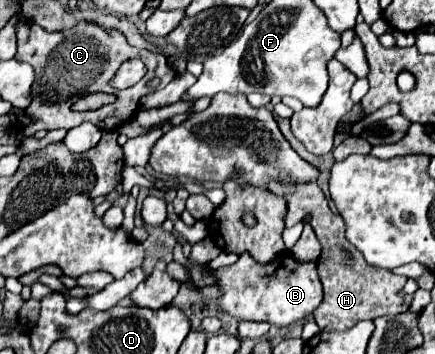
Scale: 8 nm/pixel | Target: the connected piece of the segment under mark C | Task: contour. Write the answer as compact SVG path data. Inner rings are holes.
M22 23L18 27L18 53L16 53L18 61L30 63L34 67L36 73L36 81L32 87L32 103L24 109L26 115L30 117L30 123L26 127L20 129L20 133L24 137L34 135L36 131L42 129L72 129L84 121L94 123L98 129L102 131L110 131L116 129L120 125L124 125L128 121L128 117L132 119L136 109L138 109L138 97L142 97L140 93L144 93L142 85L152 79L154 75L162 79L162 87L168 85L174 79L174 69L166 69L166 57L152 53L148 49L138 49L126 43L124 35L118 31L108 31L102 29L98 25L92 23L78 23L76 27L68 29L68 31L58 31L58 33L46 33L40 25L36 23ZM136 53L140 53L140 59L146 63L148 73L146 77L126 89L126 91L118 91L110 85L110 81L114 79L120 61L132 59L136 57ZM96 91L106 91L118 97L116 103L112 105L104 105L96 111L74 111L72 105L76 103L76 99L80 95L90 95Z

